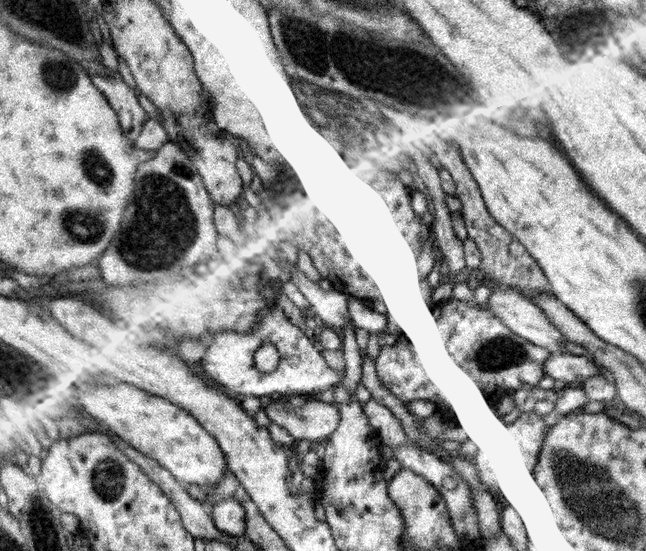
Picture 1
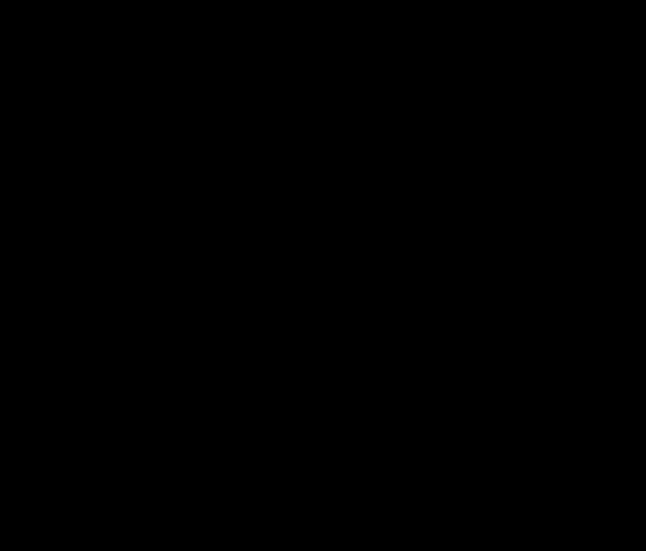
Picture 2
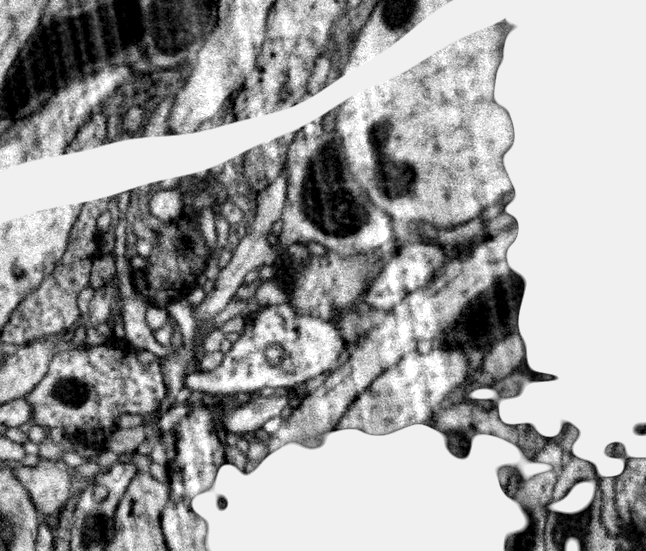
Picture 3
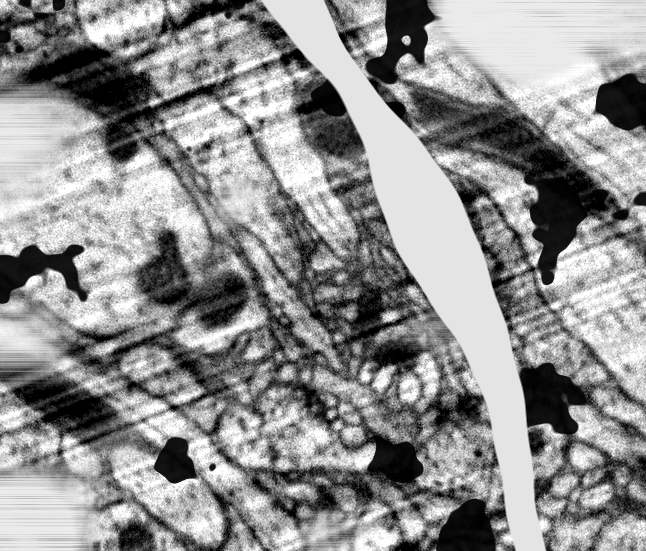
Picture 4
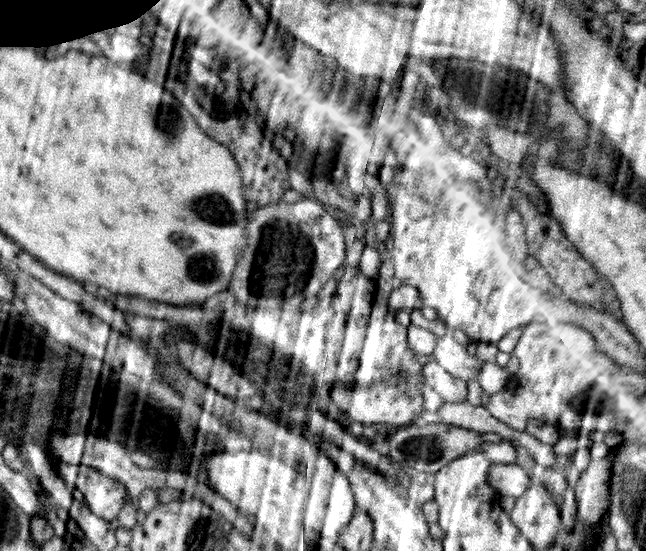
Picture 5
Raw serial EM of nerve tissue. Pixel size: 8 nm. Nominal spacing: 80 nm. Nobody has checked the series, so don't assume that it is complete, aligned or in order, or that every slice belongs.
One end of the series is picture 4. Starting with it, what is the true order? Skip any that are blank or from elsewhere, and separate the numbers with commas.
4, 3, 1, 5

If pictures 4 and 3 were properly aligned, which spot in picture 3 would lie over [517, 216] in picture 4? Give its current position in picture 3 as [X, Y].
[65, 134]

